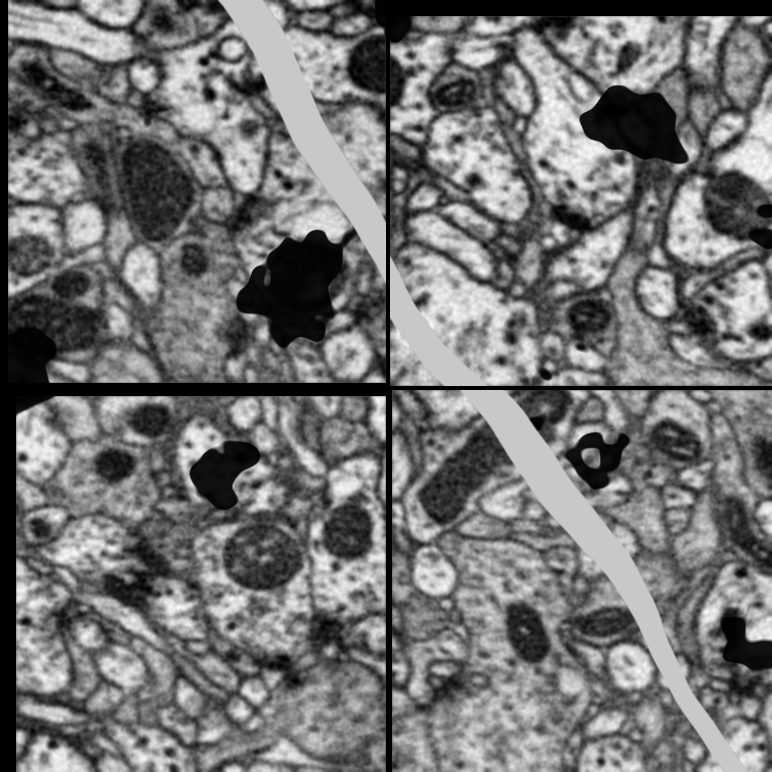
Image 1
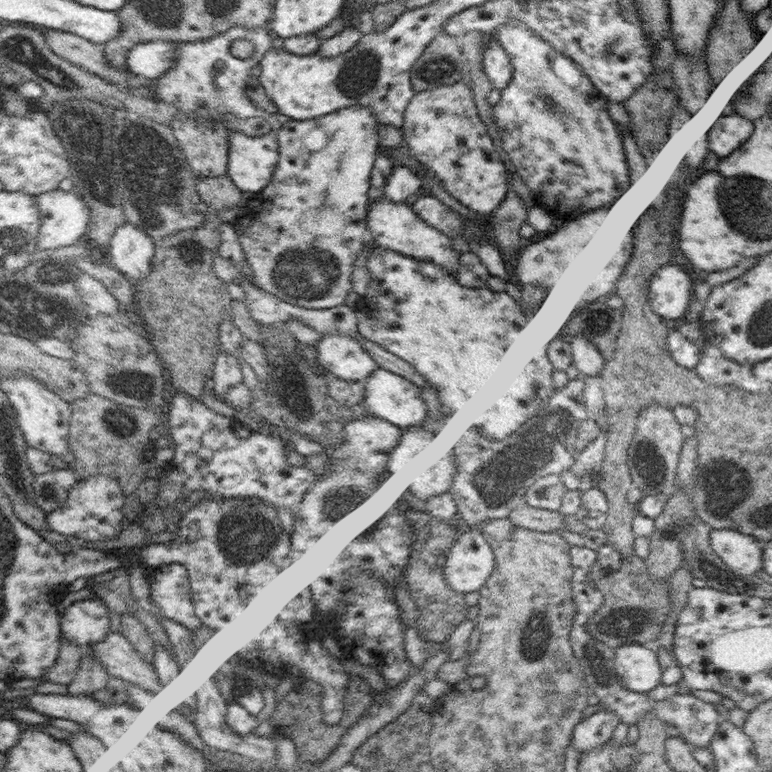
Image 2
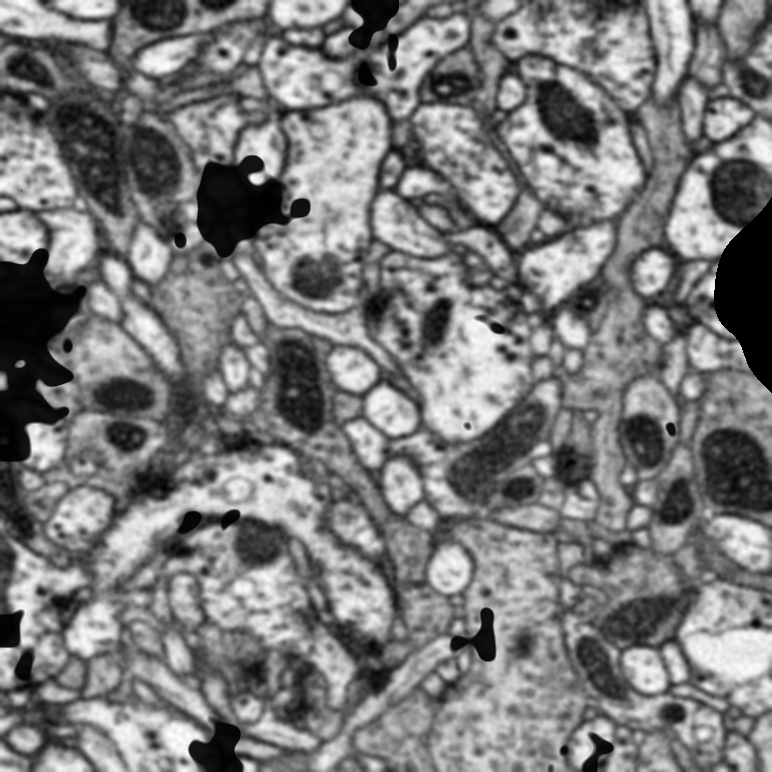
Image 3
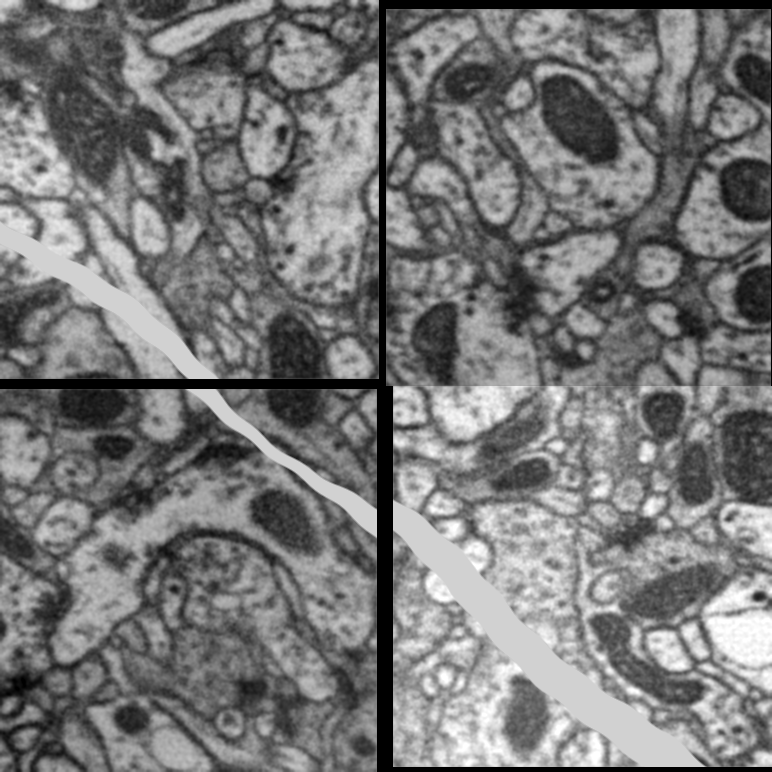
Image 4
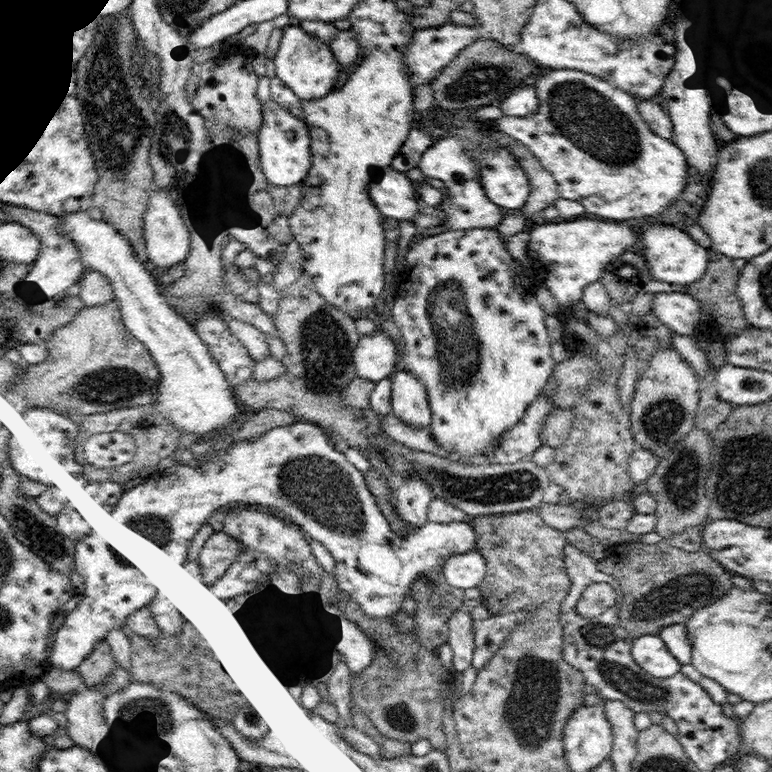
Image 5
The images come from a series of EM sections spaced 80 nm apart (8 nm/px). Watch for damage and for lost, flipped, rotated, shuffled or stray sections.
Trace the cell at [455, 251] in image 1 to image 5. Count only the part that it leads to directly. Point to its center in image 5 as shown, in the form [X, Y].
[395, 195]

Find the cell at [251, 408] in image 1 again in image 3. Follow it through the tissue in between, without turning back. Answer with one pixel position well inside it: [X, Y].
[234, 365]

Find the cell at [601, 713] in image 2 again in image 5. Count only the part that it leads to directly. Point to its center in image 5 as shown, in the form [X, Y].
[588, 736]

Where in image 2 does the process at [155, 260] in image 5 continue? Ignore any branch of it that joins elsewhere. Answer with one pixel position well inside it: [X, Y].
[130, 252]

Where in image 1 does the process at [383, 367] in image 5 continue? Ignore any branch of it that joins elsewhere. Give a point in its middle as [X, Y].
[350, 353]

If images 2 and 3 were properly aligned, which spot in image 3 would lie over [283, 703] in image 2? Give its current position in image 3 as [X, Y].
[289, 686]

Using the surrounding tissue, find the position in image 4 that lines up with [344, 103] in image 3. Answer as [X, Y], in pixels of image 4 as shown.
[349, 81]

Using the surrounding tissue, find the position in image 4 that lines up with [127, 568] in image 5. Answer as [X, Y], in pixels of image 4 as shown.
[112, 576]

